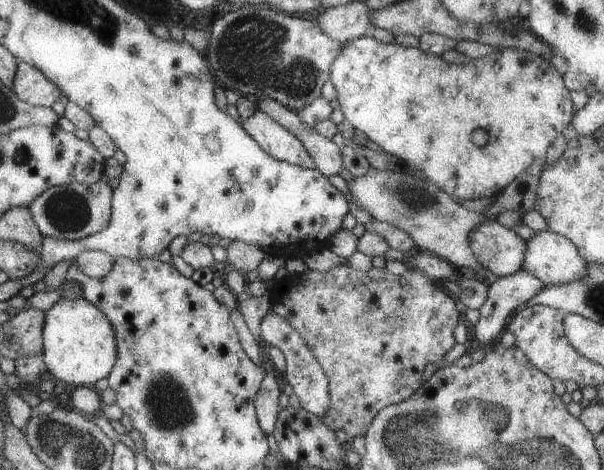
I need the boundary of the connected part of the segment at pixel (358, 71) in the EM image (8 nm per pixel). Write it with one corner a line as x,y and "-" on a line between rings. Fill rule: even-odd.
363,36
357,39
351,39
342,44
339,54
330,64
328,79
336,90
336,99
344,118
350,123
354,130
362,132
369,141
377,143
381,150
394,155
400,161
403,161
403,168
408,172
414,173
420,170
424,177
431,181
437,188
440,188
450,197
461,198
461,200
475,200
476,198
489,198
498,195
517,174
521,174
529,164
533,163
539,156
545,157
547,146
551,140
555,140
559,134
565,132
567,125
572,124
574,109
570,100
570,92
565,88
561,75
555,71
555,68
543,60
541,56
535,56
526,51
511,49
510,47
501,47
494,49
491,54
483,58
470,59
462,65
445,62
440,56
430,55
423,52
419,47
405,47
393,43
382,43
373,37
-
473,130
485,130
489,134
487,144
475,146
471,142
471,132

